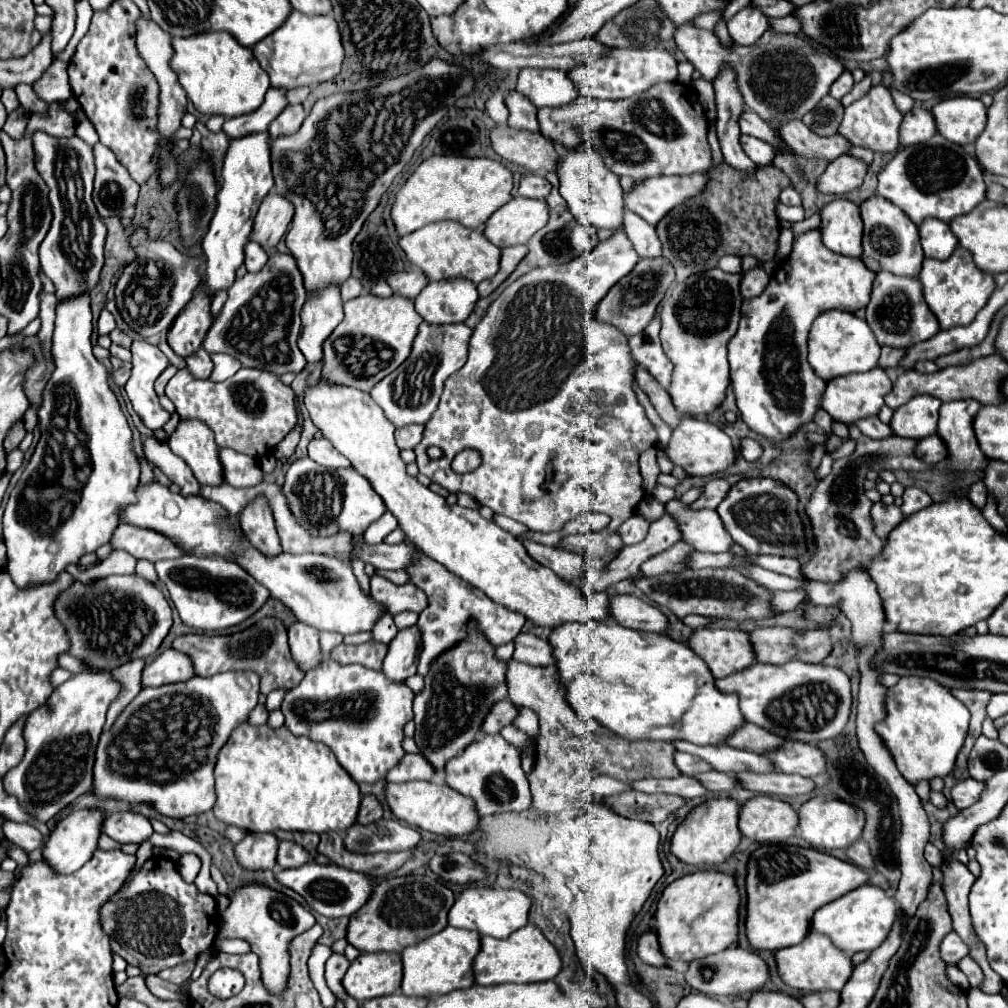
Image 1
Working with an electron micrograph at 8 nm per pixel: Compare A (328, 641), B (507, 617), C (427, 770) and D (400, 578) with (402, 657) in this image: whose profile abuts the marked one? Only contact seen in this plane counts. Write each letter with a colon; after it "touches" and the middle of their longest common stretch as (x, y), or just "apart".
A: apart
B: touches (419, 647)
C: apart
D: apart

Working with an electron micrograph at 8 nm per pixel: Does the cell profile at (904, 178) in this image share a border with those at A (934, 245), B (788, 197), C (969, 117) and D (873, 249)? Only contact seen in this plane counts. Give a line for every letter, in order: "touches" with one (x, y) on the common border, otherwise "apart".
A: touches (934, 217)
B: apart
C: touches (952, 141)
D: touches (899, 208)

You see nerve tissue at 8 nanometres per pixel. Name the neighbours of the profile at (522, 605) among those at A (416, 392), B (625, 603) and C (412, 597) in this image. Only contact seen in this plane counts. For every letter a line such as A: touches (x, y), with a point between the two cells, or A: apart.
A: touches (382, 410)
B: touches (608, 610)
C: apart

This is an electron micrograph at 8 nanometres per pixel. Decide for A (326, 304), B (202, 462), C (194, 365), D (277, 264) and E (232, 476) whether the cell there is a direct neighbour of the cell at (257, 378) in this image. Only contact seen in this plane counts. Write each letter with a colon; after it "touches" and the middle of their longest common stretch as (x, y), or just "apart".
A: apart
B: touches (207, 428)
C: touches (194, 376)
D: touches (261, 369)
E: touches (239, 451)

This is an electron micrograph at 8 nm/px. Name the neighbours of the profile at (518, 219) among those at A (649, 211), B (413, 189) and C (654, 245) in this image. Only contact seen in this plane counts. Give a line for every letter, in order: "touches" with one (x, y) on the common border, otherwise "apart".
A: apart
B: touches (498, 209)
C: apart

